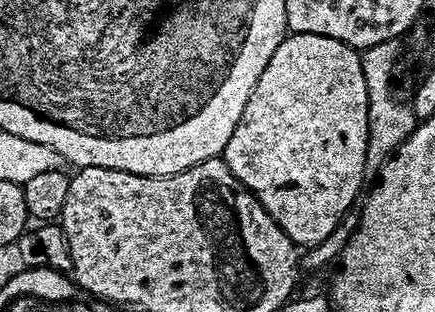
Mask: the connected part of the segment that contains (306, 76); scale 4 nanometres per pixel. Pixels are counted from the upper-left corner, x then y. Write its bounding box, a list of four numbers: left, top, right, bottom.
[224,32,368,249]

